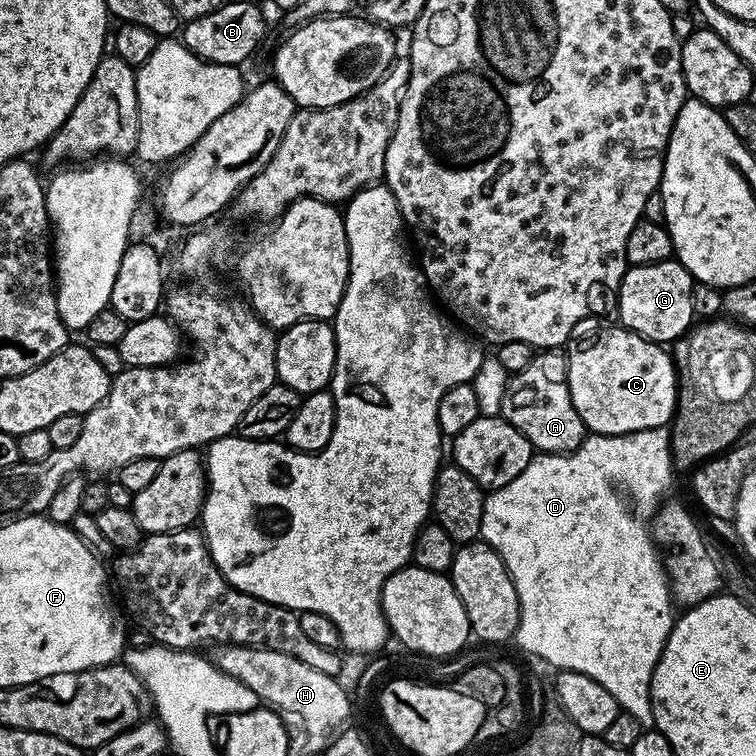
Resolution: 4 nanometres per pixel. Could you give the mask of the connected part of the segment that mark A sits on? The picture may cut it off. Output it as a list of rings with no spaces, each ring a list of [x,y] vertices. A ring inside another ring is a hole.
[[[540,350],[533,355],[526,370],[511,373],[506,394],[502,394],[500,415],[532,443],[537,453],[576,451],[586,429],[570,398],[567,355],[560,350]]]

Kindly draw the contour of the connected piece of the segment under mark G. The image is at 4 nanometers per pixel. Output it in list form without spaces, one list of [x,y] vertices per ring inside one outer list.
[[[675,258],[657,264],[629,267],[624,273],[624,280],[620,283],[618,293],[619,323],[628,331],[654,340],[661,346],[667,345],[667,340],[675,342],[681,339],[694,324],[690,310],[690,290],[693,283],[692,275]]]

